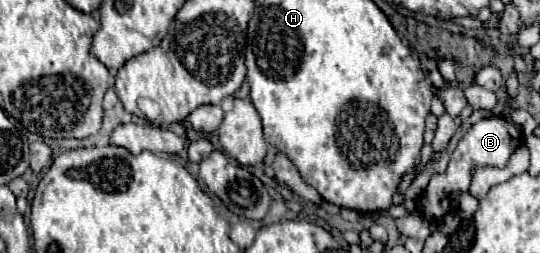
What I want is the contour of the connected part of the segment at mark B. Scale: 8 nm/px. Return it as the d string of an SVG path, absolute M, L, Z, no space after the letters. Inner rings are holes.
M488 117L478 121L476 125L470 127L470 131L462 137L462 141L458 143L456 151L452 153L452 159L448 163L448 169L444 175L434 175L428 183L428 189L424 193L424 213L436 221L440 221L448 211L450 211L450 193L452 191L468 191L470 187L470 169L478 167L478 165L506 165L506 161L510 159L510 155L514 153L514 149L520 145L520 129L504 119L504 117ZM436 197L436 205L430 203L430 199Z

